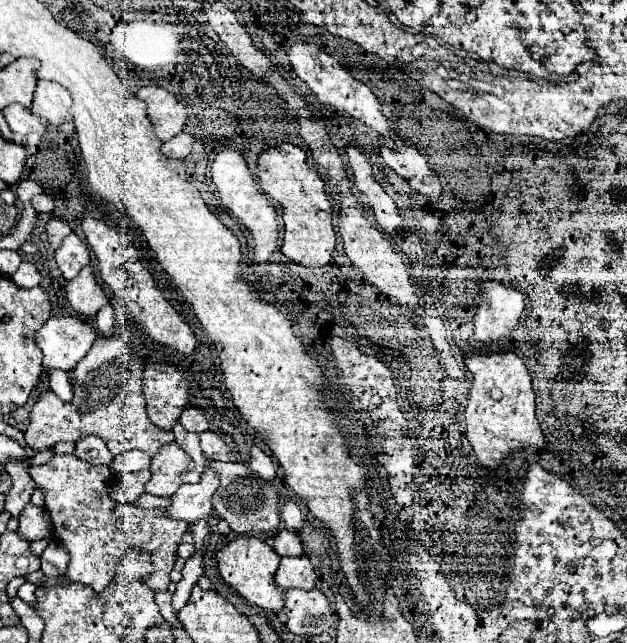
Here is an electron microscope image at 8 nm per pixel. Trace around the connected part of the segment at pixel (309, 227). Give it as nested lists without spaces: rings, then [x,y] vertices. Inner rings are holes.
[[[278,144],[258,156],[260,188],[282,206],[284,244],[282,252],[304,266],[324,266],[332,260],[336,234],[332,228],[332,206],[324,184],[314,168],[306,162],[306,152],[294,144]]]

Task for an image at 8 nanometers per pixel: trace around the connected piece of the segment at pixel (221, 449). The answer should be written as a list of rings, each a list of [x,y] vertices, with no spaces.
[[[204,432],[200,434],[200,446],[202,446],[202,452],[206,458],[210,460],[224,460],[224,462],[230,462],[230,450],[228,446],[214,434],[214,432]]]

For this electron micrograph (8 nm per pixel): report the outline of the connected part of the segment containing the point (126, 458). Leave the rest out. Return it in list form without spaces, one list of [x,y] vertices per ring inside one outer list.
[[[140,450],[122,452],[120,456],[112,458],[112,470],[114,472],[138,472],[150,466],[150,456]]]

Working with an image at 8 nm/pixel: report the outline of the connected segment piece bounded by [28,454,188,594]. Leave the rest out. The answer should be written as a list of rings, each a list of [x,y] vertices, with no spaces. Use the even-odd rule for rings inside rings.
[[[56,454],[42,466],[30,466],[28,472],[36,482],[36,488],[44,492],[46,510],[54,524],[54,536],[70,554],[66,570],[70,580],[88,584],[96,594],[102,594],[116,578],[120,556],[128,548],[142,548],[154,562],[154,572],[146,576],[144,584],[152,590],[168,590],[168,574],[174,568],[182,534],[188,530],[186,522],[162,518],[164,514],[156,514],[156,510],[142,510],[134,504],[118,504],[106,492],[110,470],[104,464],[88,464],[76,454]]]

